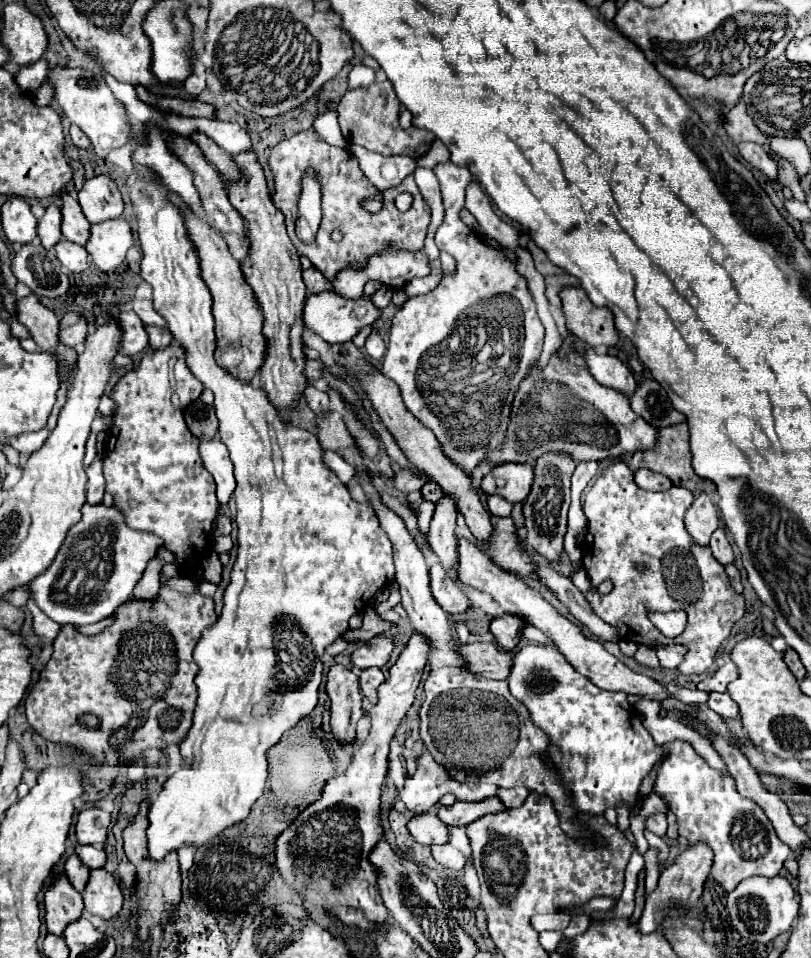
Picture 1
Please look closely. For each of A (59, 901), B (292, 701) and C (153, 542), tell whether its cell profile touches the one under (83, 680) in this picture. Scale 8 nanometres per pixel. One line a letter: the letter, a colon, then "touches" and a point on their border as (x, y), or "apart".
A: apart
B: touches (195, 676)
C: touches (121, 604)

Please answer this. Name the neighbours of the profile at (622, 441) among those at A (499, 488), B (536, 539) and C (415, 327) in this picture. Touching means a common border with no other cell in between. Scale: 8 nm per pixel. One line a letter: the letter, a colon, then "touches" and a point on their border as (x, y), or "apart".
A: touches (511, 461)
B: touches (556, 452)
C: touches (510, 416)

